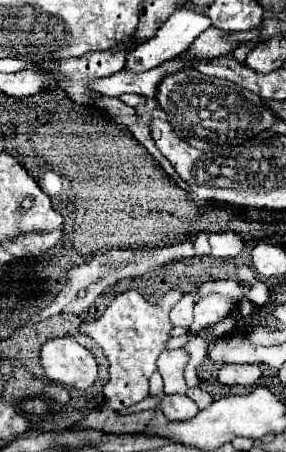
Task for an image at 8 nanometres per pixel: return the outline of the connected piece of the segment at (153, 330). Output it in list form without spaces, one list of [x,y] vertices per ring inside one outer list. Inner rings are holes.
[[[131,289],[131,291],[117,295],[113,303],[107,307],[107,311],[97,321],[81,323],[79,331],[83,335],[89,335],[93,341],[97,341],[109,361],[111,379],[107,383],[105,395],[108,399],[106,404],[112,410],[127,409],[143,401],[149,395],[149,377],[157,369],[155,361],[159,353],[165,349],[165,341],[169,339],[169,331],[173,329],[169,321],[169,309],[181,297],[183,297],[183,291],[169,289],[161,297],[159,303],[149,303],[143,299],[139,291]]]

